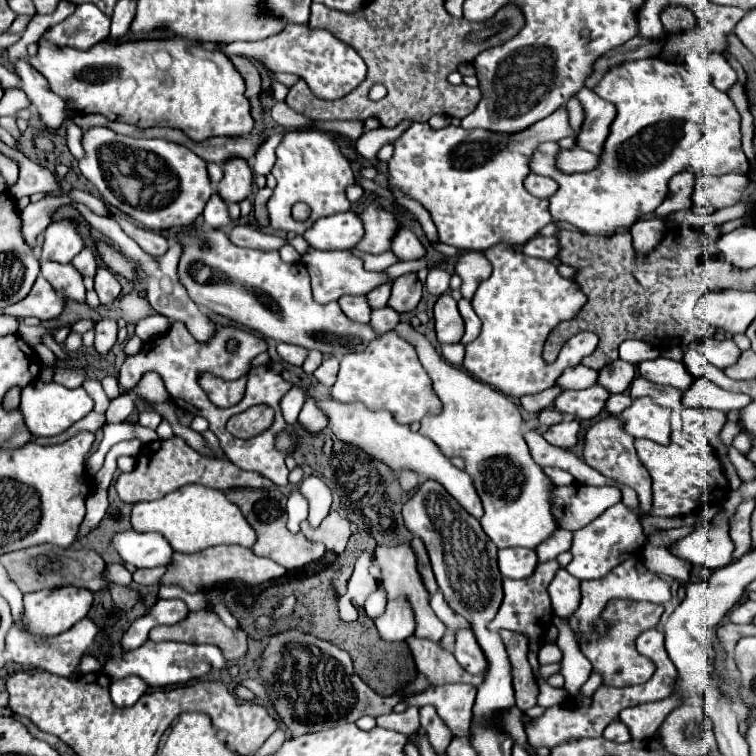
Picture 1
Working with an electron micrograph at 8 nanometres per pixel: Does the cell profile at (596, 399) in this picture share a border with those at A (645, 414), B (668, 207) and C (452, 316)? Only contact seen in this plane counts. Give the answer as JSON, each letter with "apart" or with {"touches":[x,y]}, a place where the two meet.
{"A":"apart","B":"apart","C":"apart"}

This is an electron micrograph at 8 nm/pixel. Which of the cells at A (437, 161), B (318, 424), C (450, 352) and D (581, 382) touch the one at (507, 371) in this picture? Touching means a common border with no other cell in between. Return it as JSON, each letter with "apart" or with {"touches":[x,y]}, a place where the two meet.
{"A":{"touches":[502,244]},"B":"apart","C":{"touches":[464,355]},"D":{"touches":[564,371]}}

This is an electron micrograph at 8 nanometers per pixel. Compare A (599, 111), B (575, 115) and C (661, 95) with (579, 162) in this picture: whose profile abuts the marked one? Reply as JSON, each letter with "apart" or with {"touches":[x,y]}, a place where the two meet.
{"A":{"touches":[587,150]},"B":"apart","C":{"touches":[573,172]}}

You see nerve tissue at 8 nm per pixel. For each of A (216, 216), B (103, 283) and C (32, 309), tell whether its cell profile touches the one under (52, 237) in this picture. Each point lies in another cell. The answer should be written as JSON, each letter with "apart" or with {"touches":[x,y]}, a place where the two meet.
{"A":"apart","B":"apart","C":"apart"}

